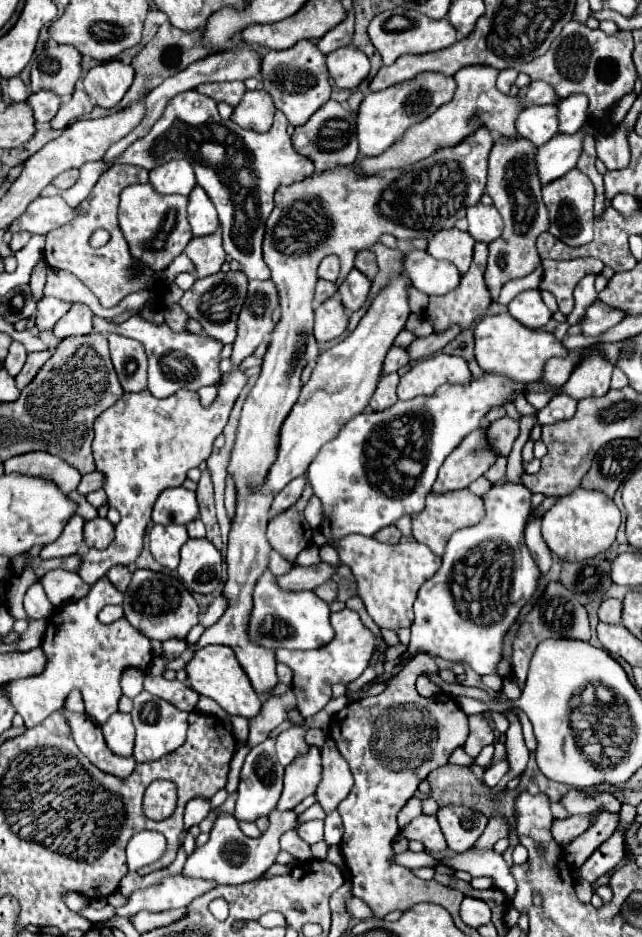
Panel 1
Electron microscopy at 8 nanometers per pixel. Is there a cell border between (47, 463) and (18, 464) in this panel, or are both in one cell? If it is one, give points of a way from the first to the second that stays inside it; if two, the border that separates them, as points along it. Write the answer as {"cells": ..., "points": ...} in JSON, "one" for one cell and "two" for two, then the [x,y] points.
{"cells":"one","points":[[33,460]]}

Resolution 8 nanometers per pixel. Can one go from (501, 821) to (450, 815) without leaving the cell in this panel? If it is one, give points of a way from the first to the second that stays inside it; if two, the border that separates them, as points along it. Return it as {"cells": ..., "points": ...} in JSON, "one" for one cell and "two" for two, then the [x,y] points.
{"cells":"two","points":[[473,848],[474,845],[477,843],[477,840],[481,837],[481,834],[483,834],[483,832],[485,831],[485,828],[488,824],[489,816]]}

